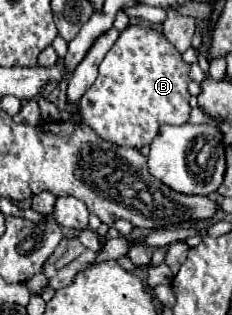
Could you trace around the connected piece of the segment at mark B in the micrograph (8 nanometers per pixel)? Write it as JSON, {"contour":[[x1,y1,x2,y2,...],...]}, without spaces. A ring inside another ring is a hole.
{"contour":[[130,25,114,47,106,53,104,61,100,63,100,73,96,83,84,93,80,101,80,113,84,123,94,129,104,141,120,145,120,147,132,147,140,149,144,145,150,145,156,137,160,125,184,125,190,117,190,63,182,61,182,53,158,31,144,27,144,25]]}

